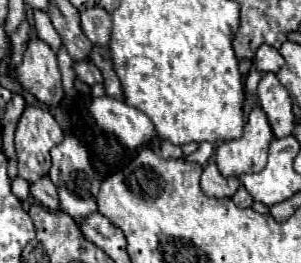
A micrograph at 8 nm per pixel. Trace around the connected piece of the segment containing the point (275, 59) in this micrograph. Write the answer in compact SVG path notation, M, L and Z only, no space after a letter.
M260 45L260 47L258 47L256 57L254 57L254 67L256 67L256 71L260 71L260 73L268 73L268 71L278 73L280 67L282 67L282 63L284 63L284 59L282 59L282 55L278 53L278 49L274 49L274 47L270 47L270 45Z

